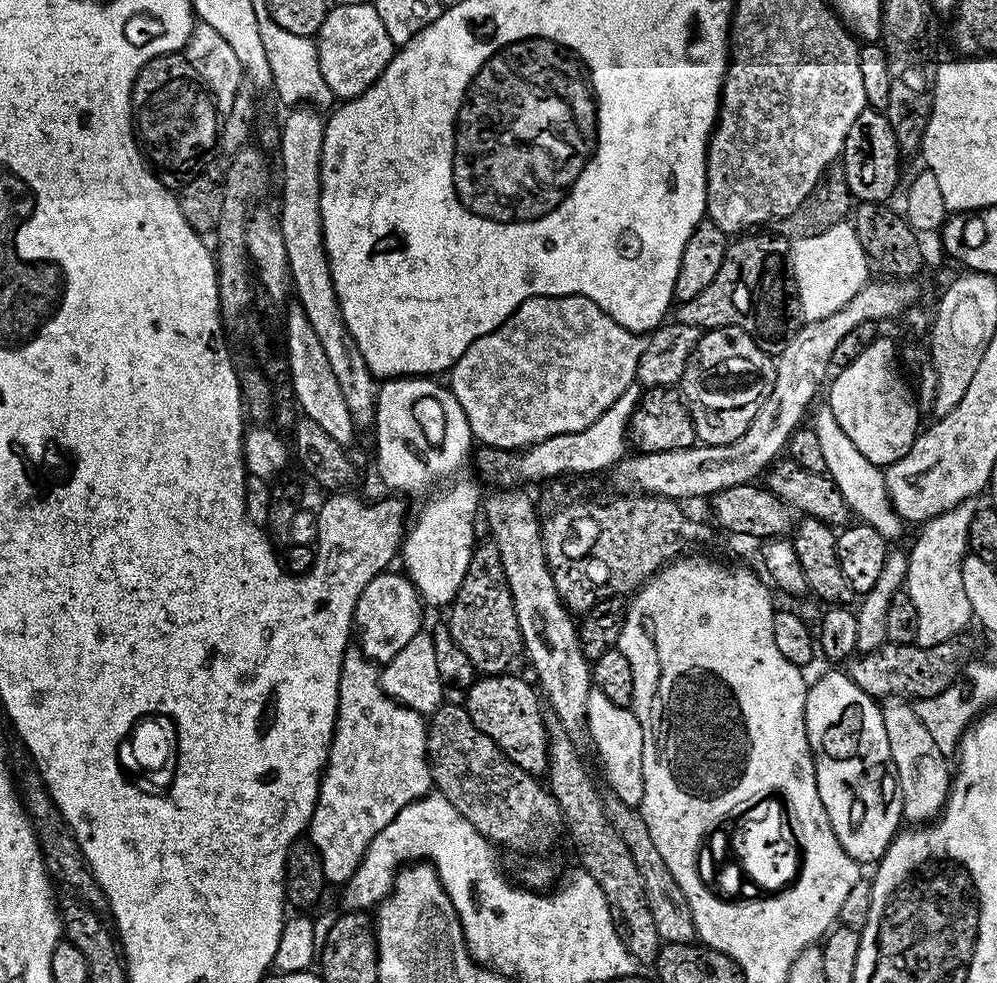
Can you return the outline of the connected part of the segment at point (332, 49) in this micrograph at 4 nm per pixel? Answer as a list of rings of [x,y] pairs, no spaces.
[[[372,2],[329,7],[314,39],[322,78],[326,78],[326,86],[330,86],[333,97],[340,102],[363,94],[382,70],[386,70],[394,55],[390,34],[386,34],[386,26],[382,26],[382,18],[378,18],[378,10]]]

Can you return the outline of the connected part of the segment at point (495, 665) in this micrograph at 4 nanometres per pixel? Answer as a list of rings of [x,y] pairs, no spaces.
[[[482,542],[475,545],[475,551],[462,579],[461,588],[450,605],[452,613],[446,617],[448,629],[454,634],[458,646],[462,646],[474,662],[477,673],[498,676],[509,671],[508,668],[522,656],[522,641],[518,622],[514,614],[514,602],[506,574],[502,570],[500,552],[495,543]]]

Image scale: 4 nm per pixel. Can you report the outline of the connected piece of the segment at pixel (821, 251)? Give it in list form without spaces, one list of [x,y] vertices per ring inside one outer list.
[[[843,222],[831,226],[824,234],[814,238],[802,238],[791,245],[792,269],[796,275],[796,285],[800,295],[800,306],[805,321],[830,318],[854,294],[858,294],[869,283],[870,261],[864,255],[858,242],[858,234],[851,223]]]

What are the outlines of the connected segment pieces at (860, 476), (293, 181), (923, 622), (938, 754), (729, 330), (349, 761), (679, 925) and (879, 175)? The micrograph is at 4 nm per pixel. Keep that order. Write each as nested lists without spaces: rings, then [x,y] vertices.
[[[827,406],[817,407],[816,421],[814,427],[818,434],[818,442],[822,445],[822,455],[826,458],[826,466],[824,472],[828,479],[833,480],[836,489],[842,494],[842,498],[846,498],[846,502],[852,508],[853,517],[857,521],[874,526],[874,530],[878,530],[878,534],[882,534],[889,542],[896,542],[896,539],[904,532],[906,527],[905,521],[901,519],[899,513],[892,506],[892,499],[888,497],[888,487],[884,481],[884,473],[877,465],[870,462],[870,458],[866,458],[866,454],[862,454],[862,450],[858,450],[858,446],[854,446],[854,442],[850,442],[850,438],[846,438],[846,430],[842,430],[842,426],[838,426],[838,418],[834,418],[832,409]]]
[[[296,106],[279,125],[280,164],[284,170],[284,193],[280,196],[278,219],[282,238],[286,242],[286,258],[290,262],[294,296],[305,308],[306,316],[314,326],[322,347],[326,350],[327,361],[338,378],[339,389],[345,398],[352,419],[362,426],[373,415],[378,380],[366,366],[366,358],[358,350],[346,322],[342,318],[340,303],[334,290],[332,271],[328,265],[328,255],[324,249],[322,234],[322,214],[320,213],[320,163],[322,162],[322,138],[324,120],[319,111],[308,106]]]
[[[971,503],[959,504],[956,508],[946,510],[940,516],[935,516],[933,520],[927,521],[919,529],[920,537],[913,544],[912,549],[907,549],[908,558],[908,579],[906,581],[906,591],[908,597],[914,602],[918,609],[918,634],[916,643],[922,647],[938,646],[946,643],[947,640],[956,640],[959,632],[973,623],[973,614],[969,599],[966,598],[965,587],[962,586],[962,570],[960,564],[963,563],[968,546],[968,527],[972,521],[974,508]]]
[[[891,699],[887,701],[883,705],[882,711],[884,713],[884,725],[886,726],[886,738],[890,742],[890,754],[892,755],[892,761],[894,762],[894,766],[896,767],[896,777],[898,778],[898,782],[900,783],[900,793],[902,794],[902,798],[904,799],[904,814],[903,819],[908,822],[932,822],[937,819],[943,813],[944,803],[948,800],[949,791],[954,783],[953,777],[950,775],[950,768],[948,772],[948,764],[946,761],[946,754],[942,750],[938,750],[938,742],[934,742],[934,738],[930,738],[930,730],[926,730],[926,726],[922,726],[922,718],[918,718],[918,714],[916,713],[915,707],[911,703],[898,700]]]
[[[734,326],[707,329],[686,362],[682,381],[682,395],[696,427],[697,441],[729,444],[742,438],[754,422],[754,414],[762,410],[762,402],[770,398],[775,373],[775,359],[763,352],[746,330]]]
[[[352,646],[345,651],[336,729],[332,735],[332,745],[328,747],[328,763],[324,765],[324,774],[320,777],[320,793],[314,814],[306,829],[312,845],[322,858],[324,879],[329,885],[347,884],[348,879],[358,870],[374,836],[384,826],[389,826],[404,806],[423,798],[434,788],[432,765],[428,763],[429,721],[421,713],[387,696],[380,684],[380,674],[381,669],[359,647]]]
[[[615,798],[605,799],[604,808],[610,822],[625,840],[630,855],[634,858],[639,873],[642,874],[646,902],[661,941],[670,944],[693,943],[697,939],[697,935],[696,926],[692,923],[692,911],[678,886],[678,882],[674,882],[674,874],[670,874],[670,866],[666,866],[658,846],[654,846],[654,838],[650,838],[650,830],[646,826],[644,816],[640,813],[639,808],[632,808],[626,802]]]
[[[865,107],[864,112],[854,118],[850,134],[846,134],[842,153],[845,178],[853,197],[860,202],[887,201],[887,196],[900,180],[900,159],[902,153],[887,115],[875,108]]]

